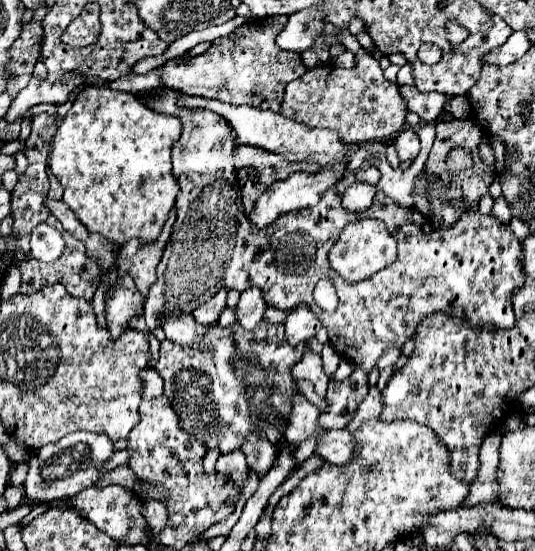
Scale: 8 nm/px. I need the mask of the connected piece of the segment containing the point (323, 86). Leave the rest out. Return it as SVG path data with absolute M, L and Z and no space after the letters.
M325 23L324 32L338 37L346 50L356 56L354 69L340 69L330 67L326 75L326 67L310 69L304 77L288 83L284 101L280 105L280 113L292 121L310 125L310 127L324 127L340 131L340 137L348 145L360 145L368 141L384 141L392 137L395 132L403 130L408 109L404 107L404 99L398 93L398 85L388 83L382 77L382 69L378 61L362 49L358 41L348 31L340 31L331 23Z

